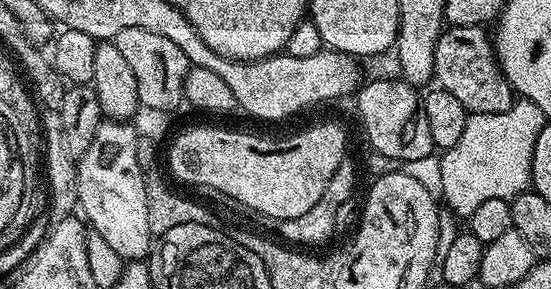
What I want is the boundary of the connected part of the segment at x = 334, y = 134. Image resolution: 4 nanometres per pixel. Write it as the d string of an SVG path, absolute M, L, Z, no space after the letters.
M316 124L313 128L308 128L305 132L296 132L293 136L284 136L281 140L271 140L268 136L251 136L248 132L235 132L232 128L188 128L185 132L180 132L172 140L172 145L168 148L168 168L184 184L197 184L200 188L213 188L216 192L221 192L224 196L229 196L232 200L237 200L244 208L249 208L252 212L261 212L264 216L269 216L273 222L279 222L286 218L298 218L298 214L306 214L318 198L322 198L322 190L334 178L334 170L338 170L340 163L346 158L344 152L344 132L336 124Z

